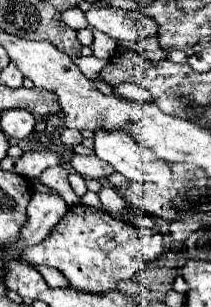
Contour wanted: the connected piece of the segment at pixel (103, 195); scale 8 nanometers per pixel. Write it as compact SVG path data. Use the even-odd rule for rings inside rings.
M109 185L101 187L99 191L99 199L103 203L103 207L109 211L109 213L117 213L117 211L123 211L127 207L127 201Z

